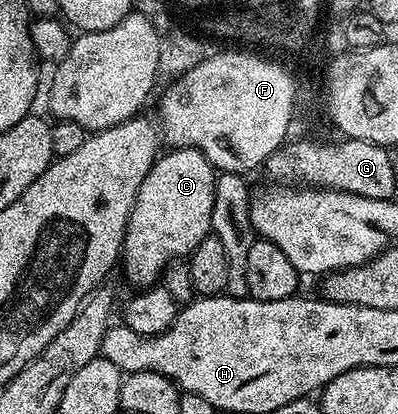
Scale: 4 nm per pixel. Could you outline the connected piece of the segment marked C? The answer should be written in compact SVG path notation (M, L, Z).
M172 148L150 166L126 226L122 249L124 276L137 289L155 285L172 260L187 258L212 232L217 169L196 148Z

